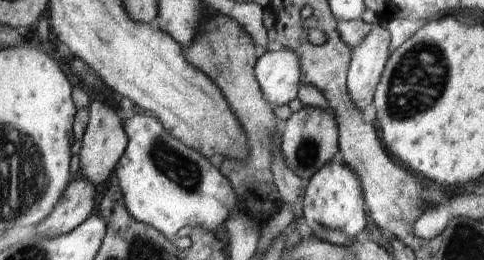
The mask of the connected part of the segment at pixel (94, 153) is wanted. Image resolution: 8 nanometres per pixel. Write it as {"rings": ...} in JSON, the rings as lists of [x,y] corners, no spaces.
{"rings":[[[93,100],[90,103],[88,125],[82,138],[81,151],[78,154],[80,160],[79,175],[97,186],[97,184],[103,184],[111,176],[111,172],[116,169],[120,158],[127,152],[125,150],[127,136],[123,132],[119,116],[115,114],[115,108],[111,108],[111,105],[107,106],[107,101]]]}

